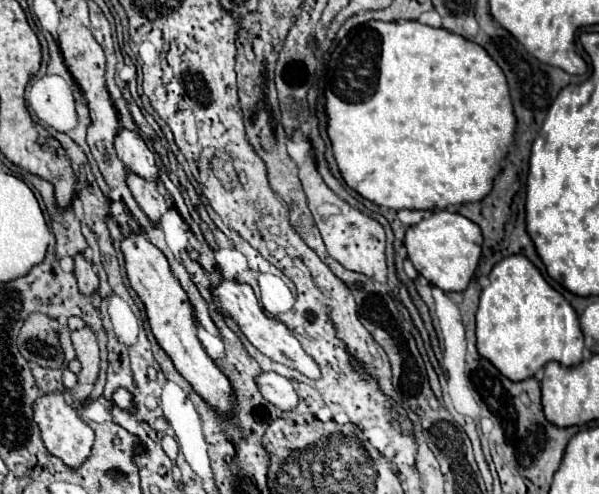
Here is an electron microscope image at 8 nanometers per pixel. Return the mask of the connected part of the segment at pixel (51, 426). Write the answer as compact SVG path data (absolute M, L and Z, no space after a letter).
M43 393L35 399L33 403L33 421L39 425L41 431L41 439L47 447L47 451L51 455L55 455L57 459L61 459L69 469L77 471L91 455L93 449L93 441L95 441L95 433L93 429L79 417L77 409L71 407L65 401L65 393Z

